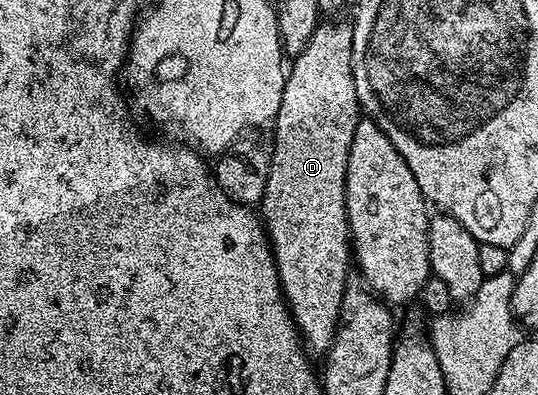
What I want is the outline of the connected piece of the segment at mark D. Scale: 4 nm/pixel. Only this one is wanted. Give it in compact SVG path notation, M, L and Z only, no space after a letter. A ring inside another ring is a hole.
M339 20L320 21L318 28L313 32L309 44L298 55L295 61L290 63L287 70L287 83L281 96L281 108L277 108L277 116L273 123L275 129L275 147L270 147L271 167L265 184L263 201L261 203L261 221L267 232L267 240L271 247L271 255L275 258L275 267L279 273L279 283L283 289L283 297L287 299L287 308L291 312L291 318L295 321L295 327L306 345L319 352L325 352L335 341L335 330L339 326L339 313L343 311L343 294L347 291L349 279L347 279L347 264L353 260L353 250L349 245L349 231L347 228L347 169L349 168L349 148L353 144L353 132L357 130L357 124L361 117L361 107L357 100L357 88L353 80L353 32L352 23L335 22Z

